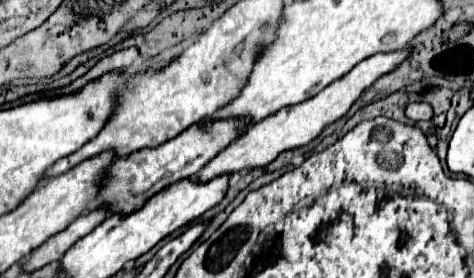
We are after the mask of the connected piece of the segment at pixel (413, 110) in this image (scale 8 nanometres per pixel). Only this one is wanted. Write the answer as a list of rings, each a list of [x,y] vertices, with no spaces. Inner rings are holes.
[[[409,103],[405,109],[405,115],[411,121],[423,121],[423,119],[431,119],[433,117],[433,109],[429,103]]]

